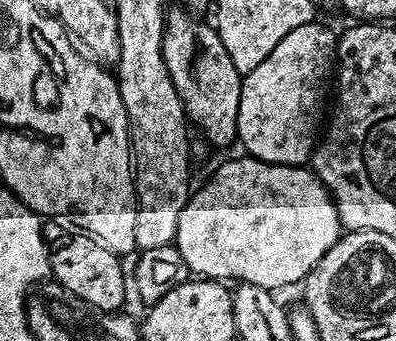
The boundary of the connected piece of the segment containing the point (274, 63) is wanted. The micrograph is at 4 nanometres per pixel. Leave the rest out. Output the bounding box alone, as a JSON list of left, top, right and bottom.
[237,20,338,166]

